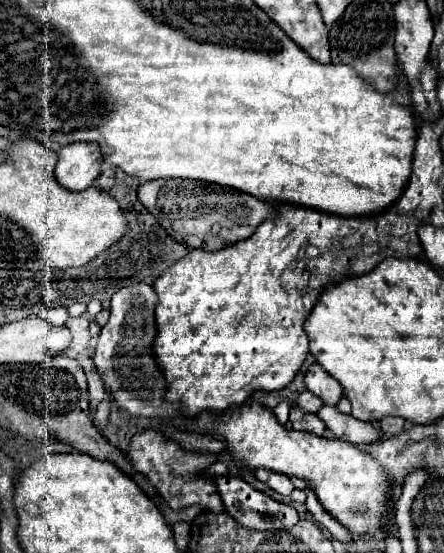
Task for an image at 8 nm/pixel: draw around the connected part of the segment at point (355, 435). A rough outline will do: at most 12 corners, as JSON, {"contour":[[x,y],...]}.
{"contour":[[322,405],[318,417],[334,437],[364,445],[380,439],[372,423]]}

